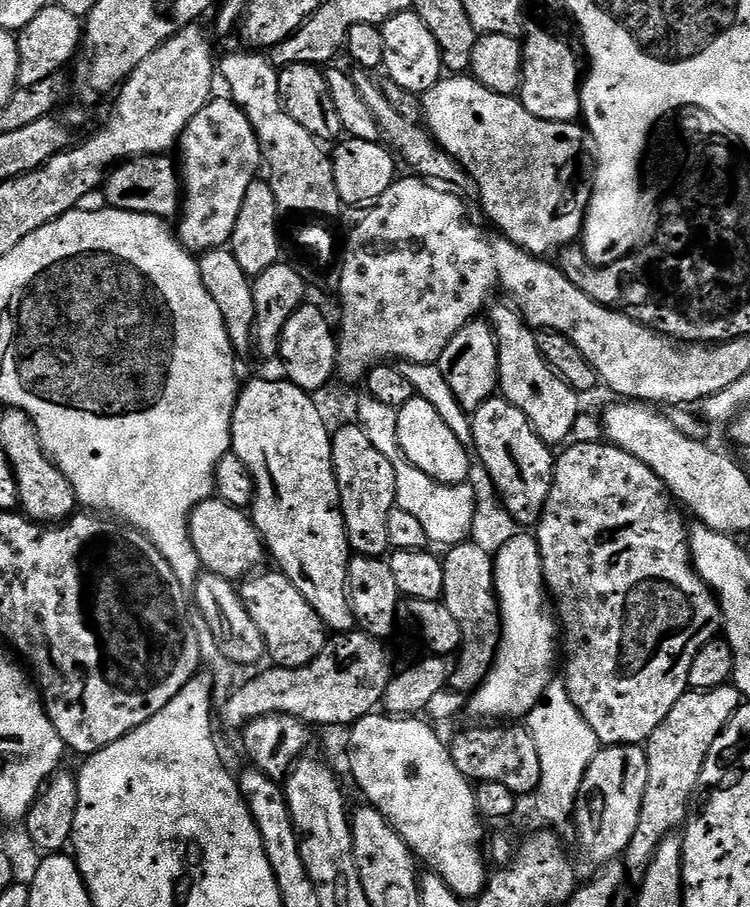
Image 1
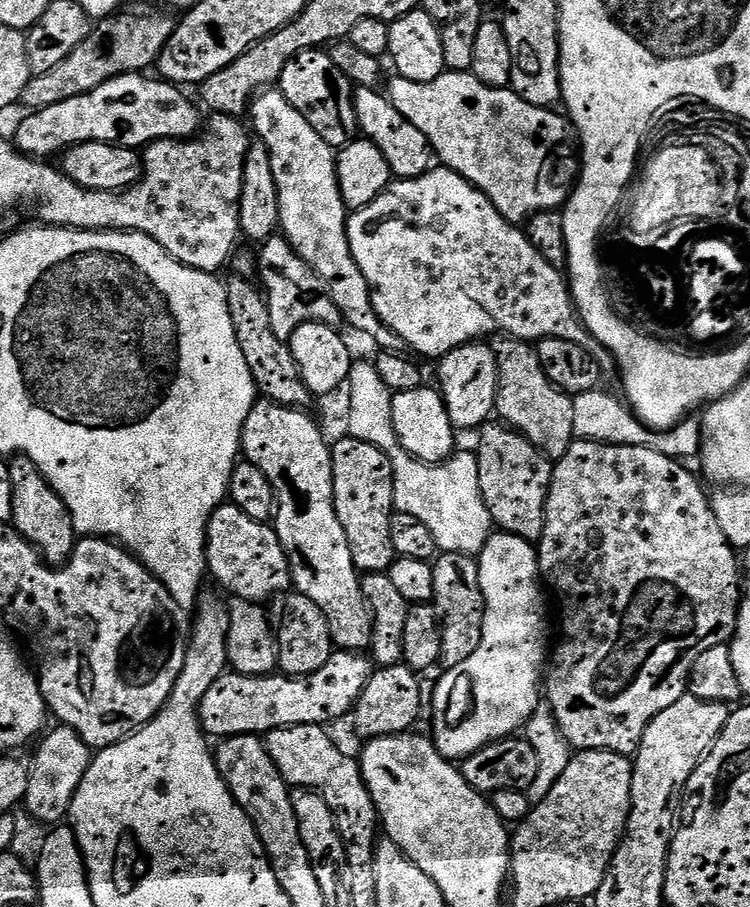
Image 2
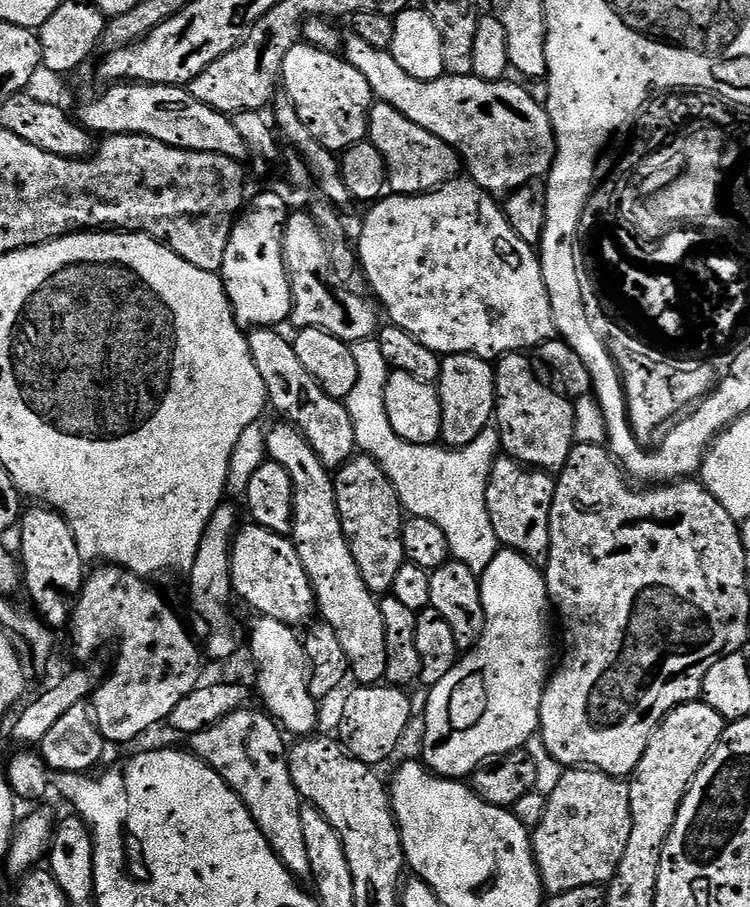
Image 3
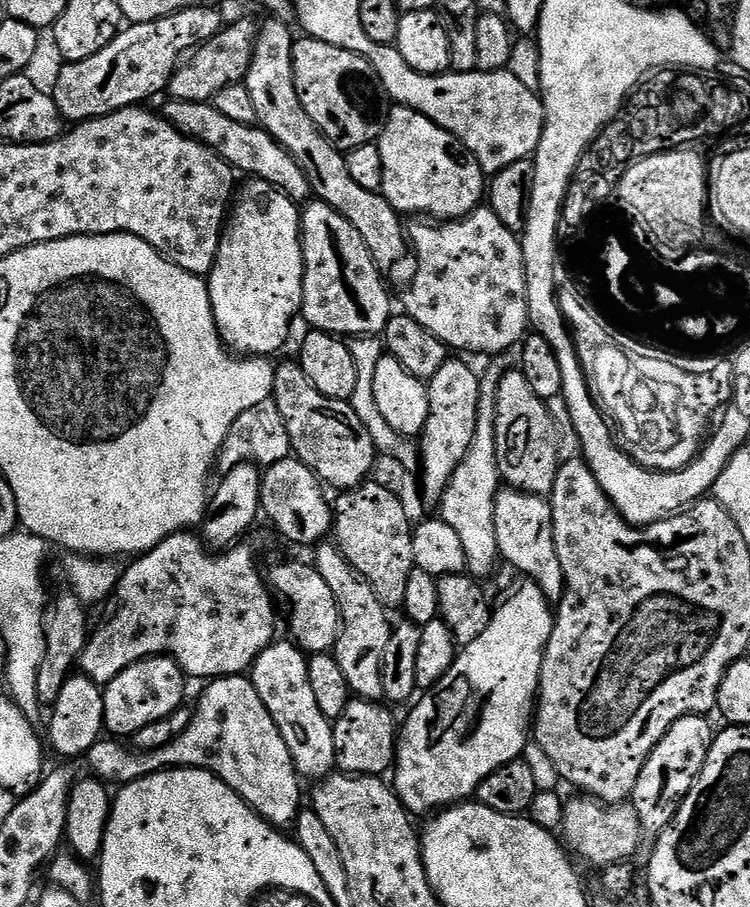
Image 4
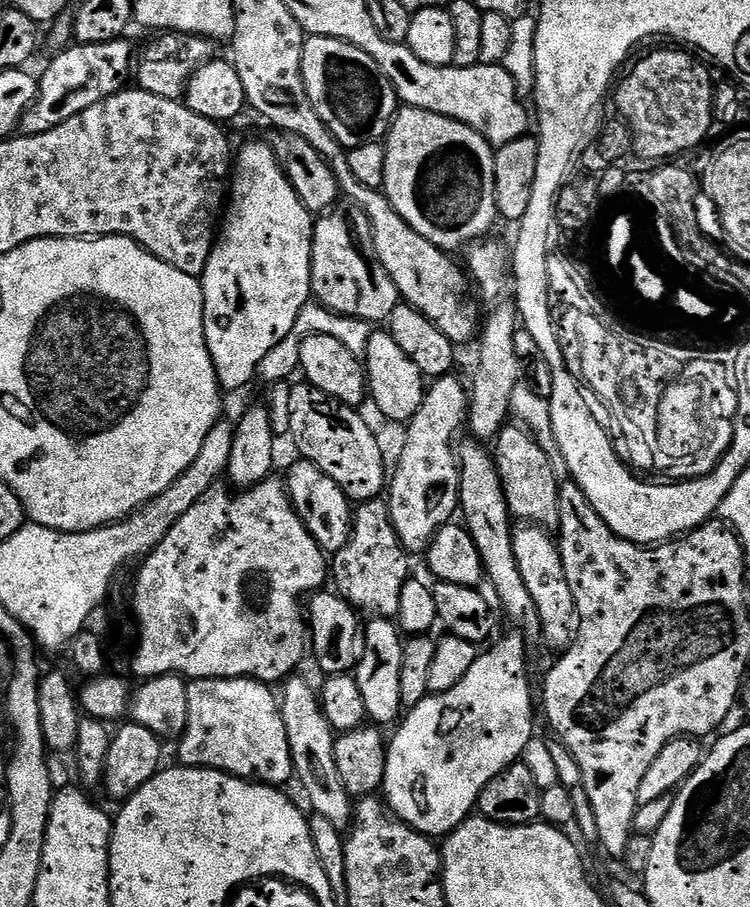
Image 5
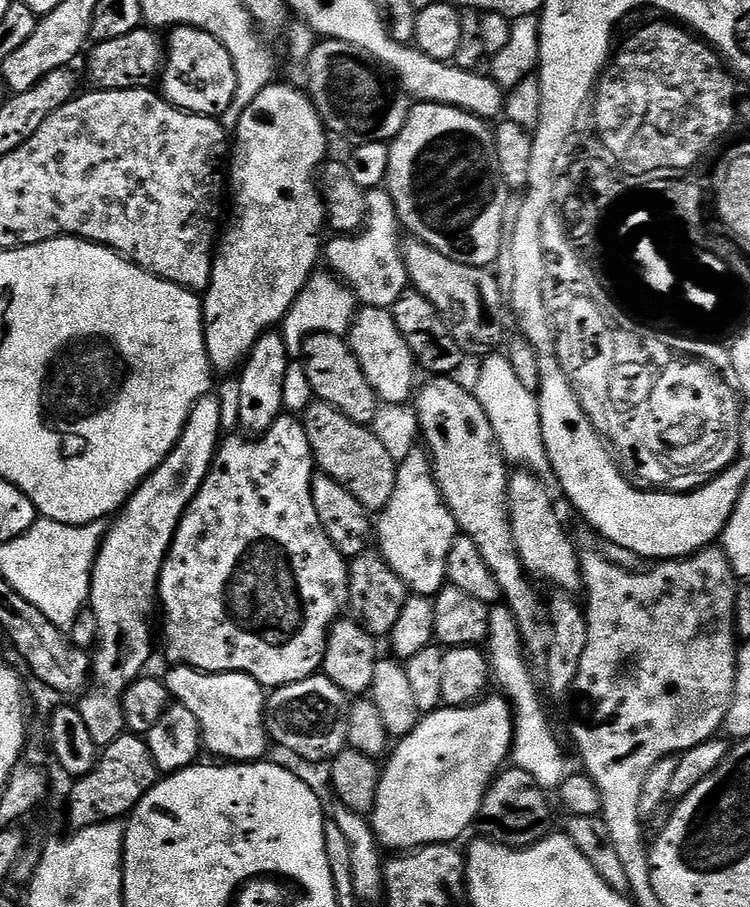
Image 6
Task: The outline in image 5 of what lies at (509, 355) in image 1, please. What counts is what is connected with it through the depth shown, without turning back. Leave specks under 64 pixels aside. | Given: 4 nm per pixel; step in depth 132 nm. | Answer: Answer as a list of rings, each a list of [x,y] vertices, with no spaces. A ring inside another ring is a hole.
[[[516,422],[501,428],[494,441],[494,463],[506,494],[509,513],[524,524],[537,524],[545,530],[559,529],[558,494],[561,481],[554,478],[550,458],[532,433]]]

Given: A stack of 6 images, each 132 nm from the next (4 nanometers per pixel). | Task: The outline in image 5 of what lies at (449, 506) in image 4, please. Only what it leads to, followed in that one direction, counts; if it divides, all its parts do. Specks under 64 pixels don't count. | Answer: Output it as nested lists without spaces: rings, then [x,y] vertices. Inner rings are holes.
[[[500,302],[495,305],[492,317],[485,319],[478,337],[480,357],[476,360],[476,373],[470,380],[470,404],[473,409],[484,408],[484,412],[473,411],[470,416],[470,428],[477,441],[492,442],[505,427],[510,416],[512,394],[521,383],[518,370],[518,358],[514,354],[514,334],[518,327],[518,313],[515,303]]]

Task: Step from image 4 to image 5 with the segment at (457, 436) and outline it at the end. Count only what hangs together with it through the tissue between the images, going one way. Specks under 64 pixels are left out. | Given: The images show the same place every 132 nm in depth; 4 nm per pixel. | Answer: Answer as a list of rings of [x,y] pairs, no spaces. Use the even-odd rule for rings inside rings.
[[[456,374],[437,376],[427,385],[422,406],[418,406],[418,414],[407,421],[408,433],[404,436],[404,445],[400,448],[400,457],[396,460],[396,473],[391,473],[390,483],[386,488],[386,503],[390,510],[390,518],[394,522],[394,530],[398,530],[398,538],[405,552],[409,554],[427,553],[432,545],[434,534],[442,526],[446,526],[457,515],[460,507],[460,466],[458,463],[458,439],[456,431],[465,427],[470,416],[470,392]]]

